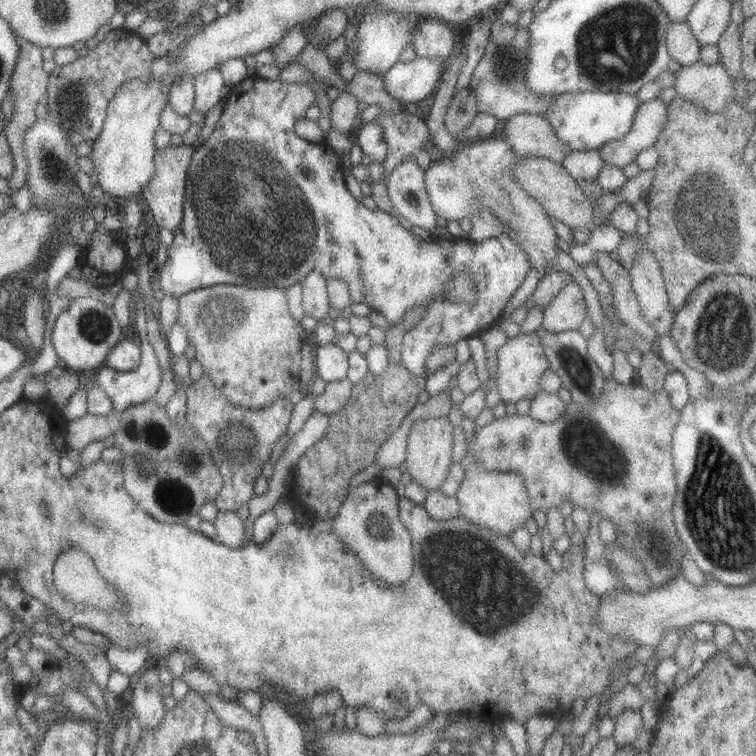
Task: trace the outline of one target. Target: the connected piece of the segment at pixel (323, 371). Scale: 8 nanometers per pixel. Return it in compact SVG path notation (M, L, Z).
M334 343L314 347L313 368L315 378L323 382L335 382L346 378L348 358L346 352Z

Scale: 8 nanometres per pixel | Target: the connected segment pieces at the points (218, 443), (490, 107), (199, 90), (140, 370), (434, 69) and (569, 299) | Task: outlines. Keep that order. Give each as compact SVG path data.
M205 373L187 386L184 391L186 396L186 422L193 432L201 438L203 444L205 444L205 448L209 450L209 456L211 456L213 465L221 476L221 489L217 493L217 497L213 499L217 511L219 513L236 512L237 508L246 504L254 496L254 481L257 477L261 476L261 468L269 460L271 448L279 436L286 432L289 416L291 416L292 404L285 398L274 400L260 409L241 408L240 406L231 404L221 394L221 391L218 391L211 384Z
M499 18L491 24L489 38L483 56L479 63L473 68L468 88L473 91L477 101L477 113L487 114L498 120L507 120L517 114L537 114L545 116L549 113L548 106L554 96L550 98L538 98L528 92L524 85L524 76L526 73L527 63L529 63L529 33L527 28L519 29L515 25L501 25Z
M212 68L193 76L192 81L194 90L193 111L205 116L207 111L221 99L219 90L224 85L222 76L218 68Z
M145 342L145 358L141 358L131 371L116 371L102 365L84 374L83 385L87 382L96 384L109 398L112 408L122 411L154 400L161 377L157 359Z
M415 56L414 60L411 62L403 63L397 62L392 65L392 67L381 77L382 85L384 86L385 92L393 100L397 102L405 102L407 106L412 107L412 103L419 103L423 101L431 92L433 84L439 80L442 69L439 59L425 59L422 57Z
M571 280L542 307L540 327L550 333L576 330L585 317L586 310L581 289Z

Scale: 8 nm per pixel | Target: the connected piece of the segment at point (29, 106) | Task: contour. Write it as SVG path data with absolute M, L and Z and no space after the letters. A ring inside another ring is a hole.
M18 38L16 42L17 48L19 48L19 55L17 55L17 62L14 65L8 84L8 94L11 95L13 109L9 123L1 131L7 141L7 146L12 156L12 171L6 178L8 186L6 194L12 202L12 192L21 188L25 182L26 166L22 151L22 136L27 132L29 127L35 124L35 107L46 94L46 84L49 75L41 69L42 55L40 48L33 45L30 46L28 43L25 43L25 40Z

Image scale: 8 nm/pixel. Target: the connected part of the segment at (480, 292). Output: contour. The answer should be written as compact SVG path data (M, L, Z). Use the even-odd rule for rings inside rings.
M247 75L241 82L230 86L228 93L222 99L224 102L223 112L213 128L213 132L207 136L207 140L193 148L191 160L188 162L187 174L185 177L184 199L182 219L179 226L172 231L172 241L167 251L167 258L163 266L156 267L159 288L164 295L179 297L186 292L200 288L211 287L220 284L235 284L250 289L256 288L278 288L286 289L289 285L299 283L300 280L316 270L323 278L336 278L342 280L347 286L349 300L353 304L366 304L370 310L380 312L389 325L397 324L413 305L425 305L424 315L420 317L417 324L408 328L402 335L400 346L400 363L405 370L417 376L427 376L425 372L425 361L437 347L454 345L457 340L467 339L485 332L501 319L502 310L507 301L512 297L516 288L523 282L525 275L529 272L529 260L523 256L521 247L514 243L507 236L489 238L481 242L469 242L466 239L457 239L449 242L449 246L442 245L438 241L430 240L427 236L415 230L406 230L397 222L396 216L390 216L385 211L379 209L368 209L361 201L357 201L351 196L345 187L339 155L329 146L323 143L311 143L308 139L301 139L295 135L292 127L295 122L305 118L305 111L309 107L315 106L315 95L308 83L281 83L279 80L270 81L260 78L257 75ZM465 271L474 284L476 298L474 304L464 304L464 302L452 302L446 296L446 288L452 281L453 272Z

